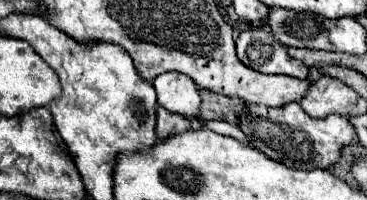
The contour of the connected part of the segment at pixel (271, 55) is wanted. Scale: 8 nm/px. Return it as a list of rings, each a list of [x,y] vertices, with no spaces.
[[[268,26],[244,30],[236,40],[236,54],[244,66],[262,74],[286,74],[294,78],[308,76],[306,64],[290,58],[286,46],[270,34]]]

